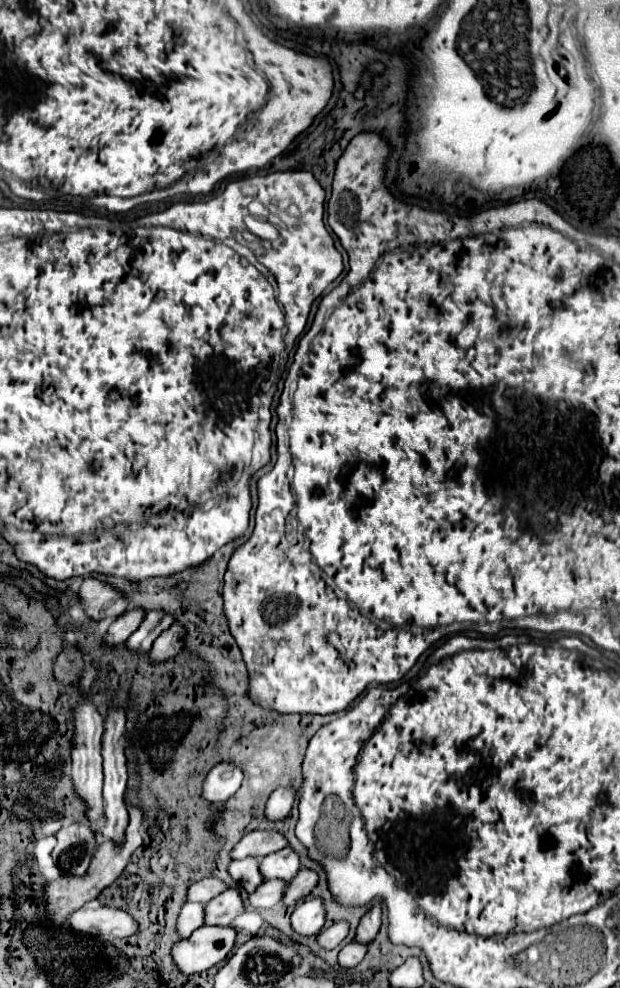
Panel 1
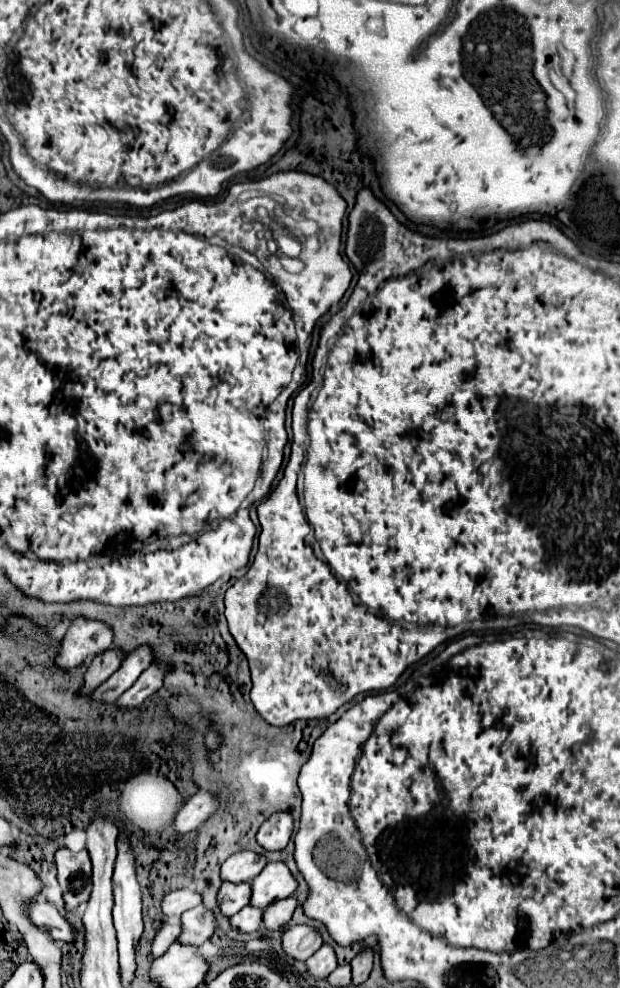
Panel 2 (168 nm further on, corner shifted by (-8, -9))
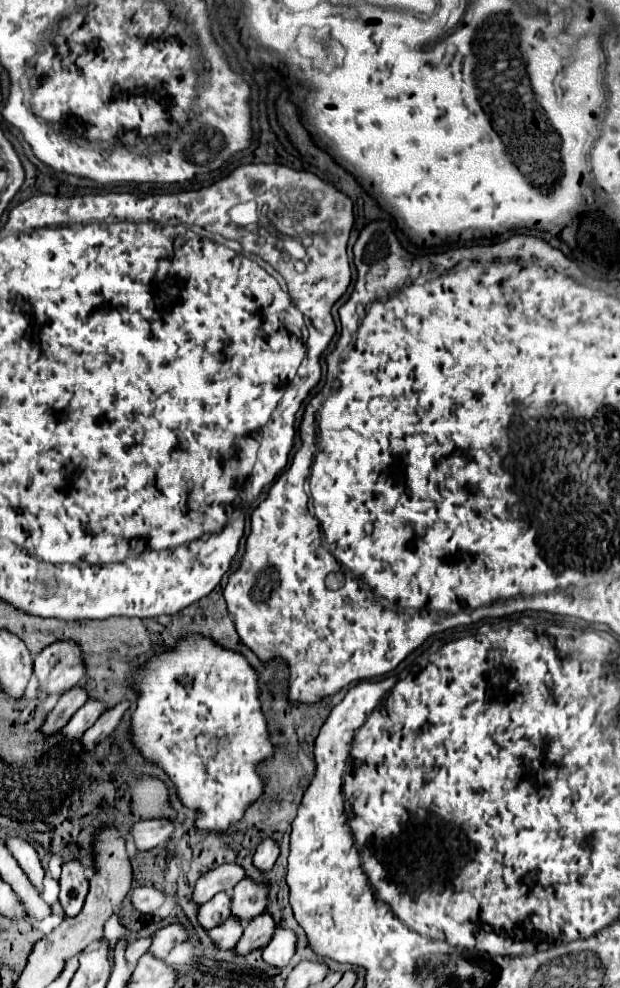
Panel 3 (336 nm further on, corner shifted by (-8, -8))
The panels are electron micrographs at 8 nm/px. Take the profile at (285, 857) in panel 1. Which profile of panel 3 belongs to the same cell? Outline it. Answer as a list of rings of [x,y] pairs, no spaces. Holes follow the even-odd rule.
[[[243,878],[231,894],[231,916],[249,922],[267,908],[267,886],[257,886],[249,878]]]

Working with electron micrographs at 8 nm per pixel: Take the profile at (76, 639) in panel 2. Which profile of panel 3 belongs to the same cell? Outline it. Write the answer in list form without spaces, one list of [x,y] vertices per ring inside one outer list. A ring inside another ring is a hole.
[[[63,640],[51,644],[35,658],[33,672],[39,680],[39,692],[61,696],[79,684],[85,676],[85,666],[79,648],[73,642]]]

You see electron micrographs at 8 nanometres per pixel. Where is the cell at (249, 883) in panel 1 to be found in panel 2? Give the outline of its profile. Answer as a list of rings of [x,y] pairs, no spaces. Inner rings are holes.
[[[249,881],[245,883],[223,883],[219,889],[219,907],[221,911],[231,917],[249,905]]]

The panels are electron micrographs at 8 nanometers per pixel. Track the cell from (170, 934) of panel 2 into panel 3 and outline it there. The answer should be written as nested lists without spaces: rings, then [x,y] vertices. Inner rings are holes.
[[[139,938],[135,942],[131,942],[125,950],[125,960],[129,962],[129,966],[135,966],[137,960],[149,950],[149,944],[151,944],[151,938]]]

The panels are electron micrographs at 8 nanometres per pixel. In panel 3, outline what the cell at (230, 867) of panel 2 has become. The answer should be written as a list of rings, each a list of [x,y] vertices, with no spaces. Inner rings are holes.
[[[223,864],[213,868],[211,872],[203,874],[193,888],[191,900],[201,906],[209,902],[217,892],[231,892],[233,886],[245,878],[245,870],[237,864]]]

